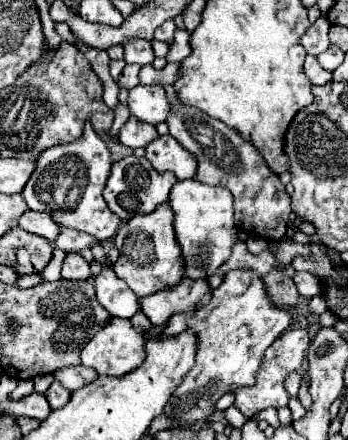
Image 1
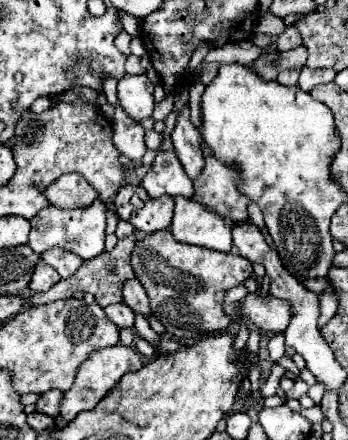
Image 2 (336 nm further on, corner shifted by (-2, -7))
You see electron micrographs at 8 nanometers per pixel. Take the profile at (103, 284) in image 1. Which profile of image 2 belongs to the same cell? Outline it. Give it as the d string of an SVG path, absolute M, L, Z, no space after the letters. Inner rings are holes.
M110 304L104 308L106 316L118 326L118 328L132 328L134 326L134 312L126 304Z

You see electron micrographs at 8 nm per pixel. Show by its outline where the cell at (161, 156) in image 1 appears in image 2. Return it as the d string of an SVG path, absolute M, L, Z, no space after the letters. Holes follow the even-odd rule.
M158 150L150 172L142 180L142 186L152 198L158 198L162 194L170 196L182 194L190 198L194 194L192 180L186 176L178 156L174 152L164 152L164 150Z

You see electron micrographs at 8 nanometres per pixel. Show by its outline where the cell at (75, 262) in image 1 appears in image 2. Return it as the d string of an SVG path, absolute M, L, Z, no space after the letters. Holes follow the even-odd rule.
M38 262L34 276L30 280L30 290L34 292L46 292L48 288L52 288L56 282L60 280L60 276L56 276L56 270L52 266L48 266L46 262Z

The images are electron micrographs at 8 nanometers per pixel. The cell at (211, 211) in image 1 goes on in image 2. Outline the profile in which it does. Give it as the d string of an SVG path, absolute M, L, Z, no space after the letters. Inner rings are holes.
M176 196L174 198L174 218L170 232L178 242L196 244L212 248L218 252L232 250L232 222L224 220L220 214L210 212L204 204L194 202L192 198Z

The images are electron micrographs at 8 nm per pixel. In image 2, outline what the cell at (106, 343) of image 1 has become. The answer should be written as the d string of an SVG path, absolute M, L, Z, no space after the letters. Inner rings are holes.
M110 346L110 348L102 348L98 352L92 352L88 360L82 362L82 366L78 368L78 374L76 374L76 380L74 380L74 386L64 392L64 400L62 400L62 406L60 406L60 416L62 420L70 422L76 418L78 412L82 410L92 410L116 384L118 380L126 374L126 372L132 372L132 370L140 370L142 368L142 358L140 354L130 348L130 346Z

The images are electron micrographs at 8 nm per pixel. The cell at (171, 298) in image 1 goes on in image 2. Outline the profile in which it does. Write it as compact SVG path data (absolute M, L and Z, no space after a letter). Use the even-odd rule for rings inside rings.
M248 294L242 300L240 314L264 332L284 332L290 322L290 304L274 296Z

